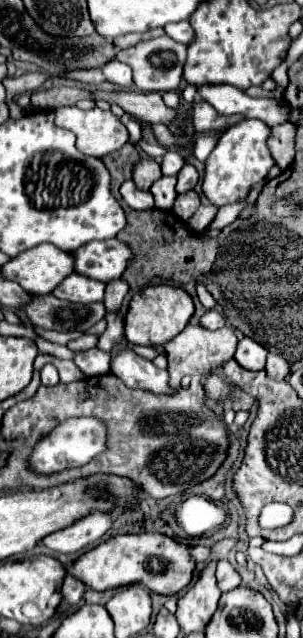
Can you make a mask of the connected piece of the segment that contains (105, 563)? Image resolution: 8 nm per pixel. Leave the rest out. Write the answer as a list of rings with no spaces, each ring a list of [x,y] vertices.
[[[150,531],[138,535],[118,535],[100,543],[74,563],[70,575],[80,577],[80,581],[84,579],[86,587],[96,591],[140,583],[160,595],[174,595],[192,581],[194,569],[196,561],[190,555],[190,545],[184,545],[164,533]]]

